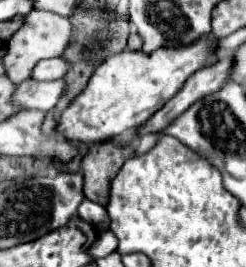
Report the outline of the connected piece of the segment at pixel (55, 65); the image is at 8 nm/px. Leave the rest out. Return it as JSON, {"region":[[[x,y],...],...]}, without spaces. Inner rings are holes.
{"region":[[[48,58],[48,60],[40,60],[34,70],[32,70],[32,78],[46,82],[46,80],[58,80],[66,74],[68,70],[68,62],[62,58]]]}

